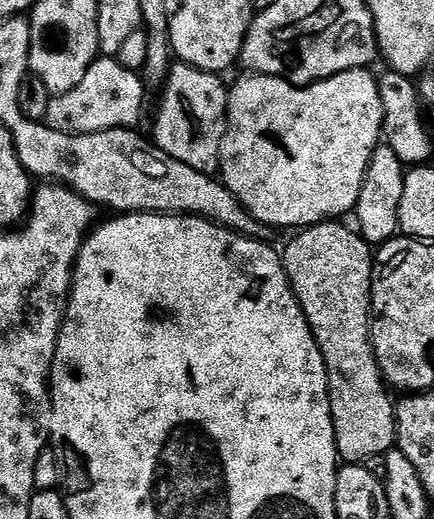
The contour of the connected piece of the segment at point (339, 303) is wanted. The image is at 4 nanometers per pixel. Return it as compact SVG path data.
M329 221L327 223L315 223L313 227L305 227L288 243L288 248L282 251L284 271L288 274L288 281L292 284L292 292L296 294L296 300L300 303L302 313L312 330L312 336L316 338L318 349L324 358L324 364L328 370L328 392L330 393L330 409L334 421L334 433L336 434L336 454L345 464L364 465L367 459L379 460L387 456L388 452L397 446L396 441L396 403L390 394L390 388L384 381L384 374L380 372L380 366L376 360L376 354L372 348L372 264L374 262L373 248L361 237L359 230L350 228L344 221Z

